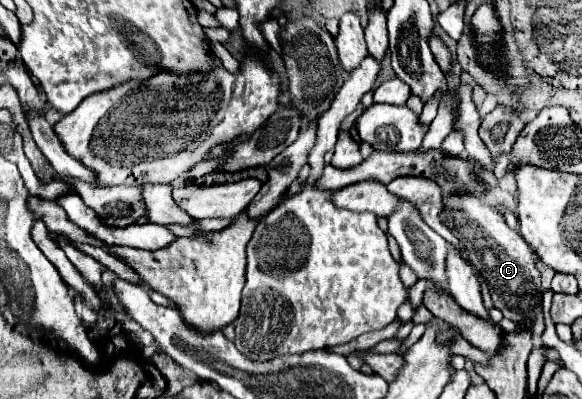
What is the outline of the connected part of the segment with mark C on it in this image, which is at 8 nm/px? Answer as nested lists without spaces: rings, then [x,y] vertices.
[[[450,193],[442,203],[444,209],[440,219],[462,241],[468,253],[468,261],[488,281],[494,307],[516,325],[530,325],[538,337],[542,333],[540,273],[534,265],[534,253],[528,249],[528,243],[516,231],[512,231],[504,217],[488,207],[476,193]]]

